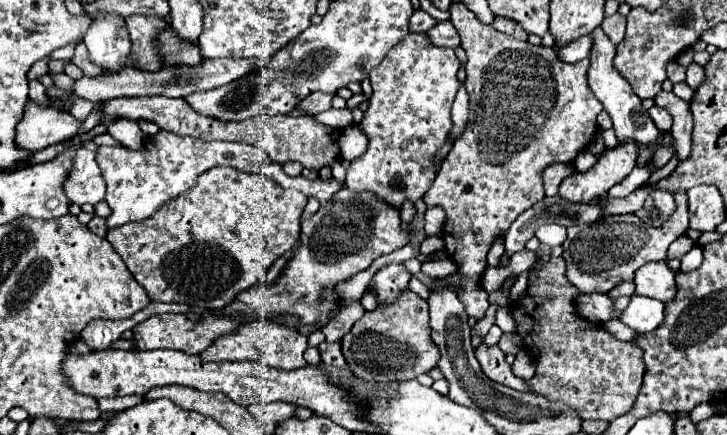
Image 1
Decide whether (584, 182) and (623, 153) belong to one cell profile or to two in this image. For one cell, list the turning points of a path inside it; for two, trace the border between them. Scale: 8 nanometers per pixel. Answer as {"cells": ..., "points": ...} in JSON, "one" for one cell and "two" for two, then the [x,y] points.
{"cells":"one","points":[[602,172]]}

